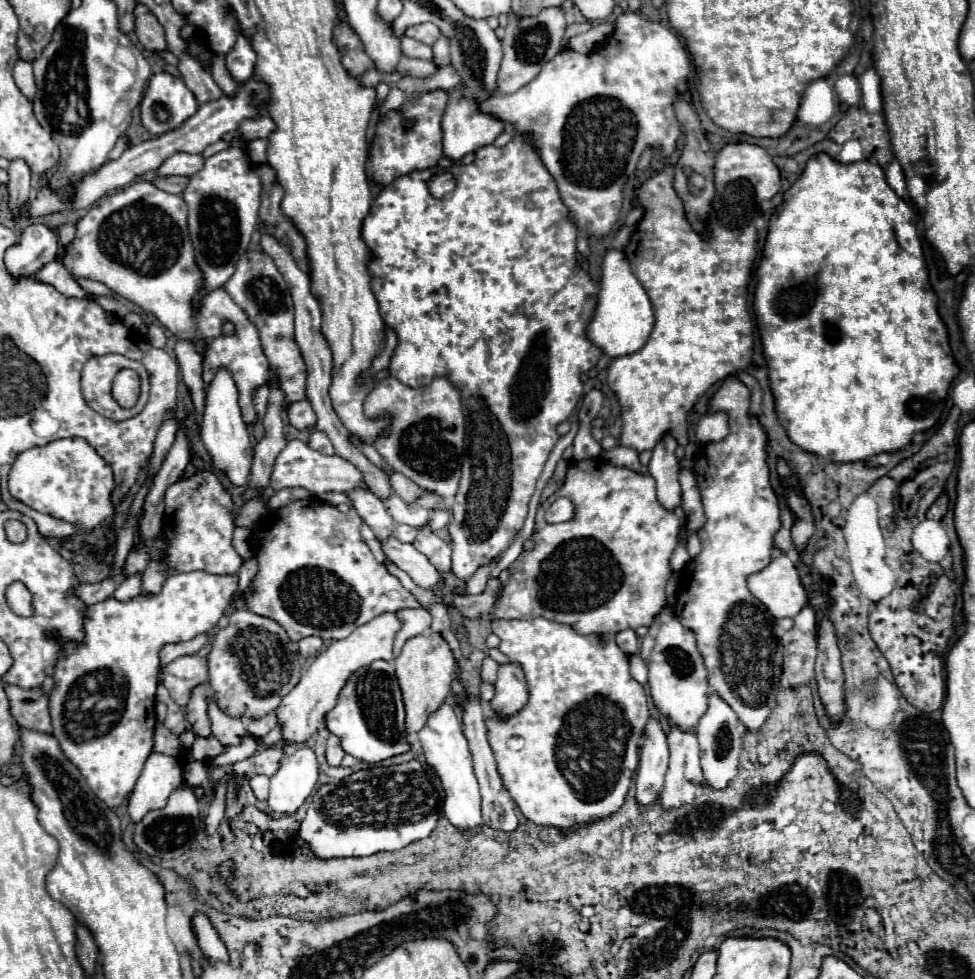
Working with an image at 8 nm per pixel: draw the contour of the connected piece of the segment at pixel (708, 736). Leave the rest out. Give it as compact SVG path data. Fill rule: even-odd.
M709 695L709 707L705 715L697 723L697 735L701 745L701 767L703 767L703 783L723 789L735 775L737 775L737 757L741 749L741 737L745 727L741 727L741 721L737 719L735 711L717 695Z

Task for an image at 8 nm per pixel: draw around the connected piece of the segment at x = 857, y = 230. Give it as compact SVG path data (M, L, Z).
M827 153L813 155L799 179L783 195L783 205L777 215L771 217L767 241L763 247L761 261L757 265L757 289L755 289L755 319L763 345L763 357L769 367L769 385L775 397L775 411L779 423L785 427L789 439L803 451L827 457L835 463L853 463L879 453L891 453L911 443L917 431L931 429L943 409L949 387L959 375L959 365L949 347L949 333L939 315L937 295L929 283L929 271L925 265L923 243L917 235L917 213L907 205L885 181L885 173L877 163L857 161L843 165Z

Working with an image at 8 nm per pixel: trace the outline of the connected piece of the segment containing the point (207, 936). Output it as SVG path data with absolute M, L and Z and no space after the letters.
M197 913L193 917L193 931L195 931L195 939L197 939L197 947L203 955L203 959L215 959L219 963L229 963L229 953L225 943L221 941L221 937L217 935L217 929L213 927L211 919L205 913Z

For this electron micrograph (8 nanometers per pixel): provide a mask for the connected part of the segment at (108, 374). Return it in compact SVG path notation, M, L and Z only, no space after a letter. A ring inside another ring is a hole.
M109 353L109 355L103 355L103 357L91 357L91 359L85 363L85 369L83 369L83 375L81 375L81 389L83 389L85 401L87 401L87 405L89 405L91 409L95 409L97 413L101 413L101 415L105 415L105 417L109 417L109 419L123 421L123 419L129 419L129 417L137 415L137 413L145 407L145 403L147 403L147 399L149 399L149 375L147 375L145 367L143 367L139 361L129 361L129 359L125 359L125 357L119 357L119 355ZM121 369L133 369L133 371L141 377L141 395L139 395L137 405L131 407L131 409L123 409L123 407L113 399L113 393L111 393L113 379L115 379L115 375L117 375Z

